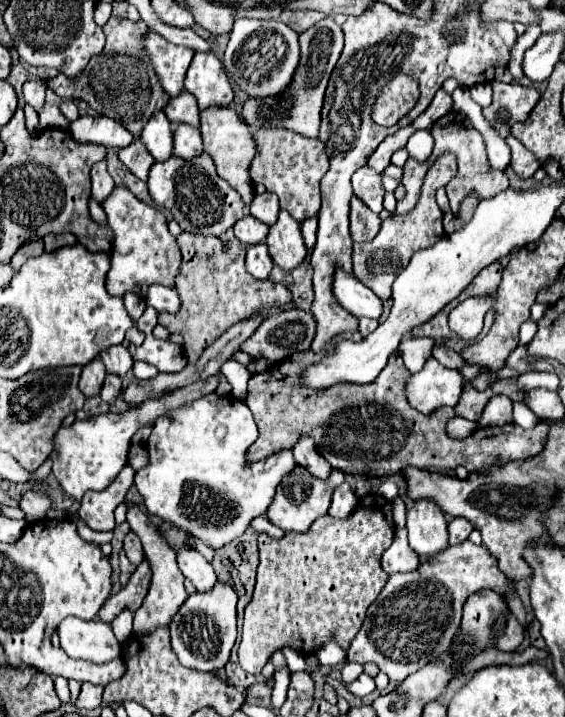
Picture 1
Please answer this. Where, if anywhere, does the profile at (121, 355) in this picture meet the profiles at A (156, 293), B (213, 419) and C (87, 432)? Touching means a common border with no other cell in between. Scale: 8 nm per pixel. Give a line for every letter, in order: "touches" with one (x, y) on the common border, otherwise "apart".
A: apart
B: apart
C: apart

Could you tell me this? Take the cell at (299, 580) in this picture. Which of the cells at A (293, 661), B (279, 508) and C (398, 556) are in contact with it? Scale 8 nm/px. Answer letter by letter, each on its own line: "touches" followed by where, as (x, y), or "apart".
A: touches (294, 650)
B: touches (309, 528)
C: touches (384, 552)

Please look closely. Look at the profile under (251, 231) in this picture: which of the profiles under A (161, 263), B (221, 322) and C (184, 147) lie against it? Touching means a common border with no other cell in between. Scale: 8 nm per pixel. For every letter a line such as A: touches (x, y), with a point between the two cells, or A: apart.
A: apart
B: touches (240, 241)
C: apart

